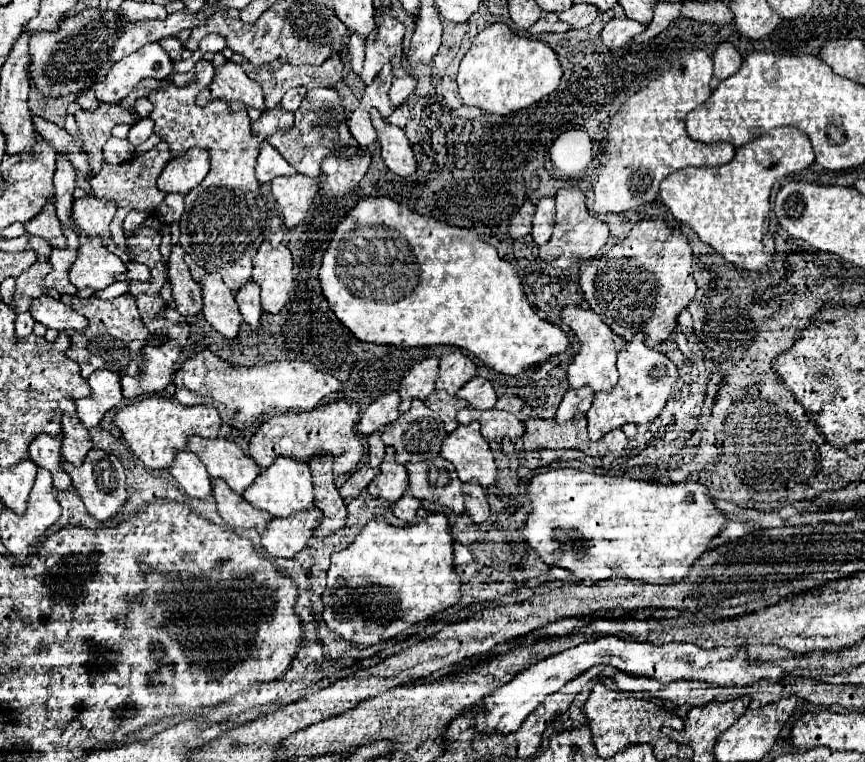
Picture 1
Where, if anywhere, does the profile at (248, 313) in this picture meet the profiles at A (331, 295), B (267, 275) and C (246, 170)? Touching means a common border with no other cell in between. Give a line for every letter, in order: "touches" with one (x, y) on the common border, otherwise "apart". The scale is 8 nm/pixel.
A: apart
B: touches (259, 293)
C: touches (241, 286)

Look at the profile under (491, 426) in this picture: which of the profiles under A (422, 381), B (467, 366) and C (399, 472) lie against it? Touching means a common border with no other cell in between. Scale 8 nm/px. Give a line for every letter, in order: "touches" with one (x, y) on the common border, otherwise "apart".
A: apart
B: apart
C: apart

